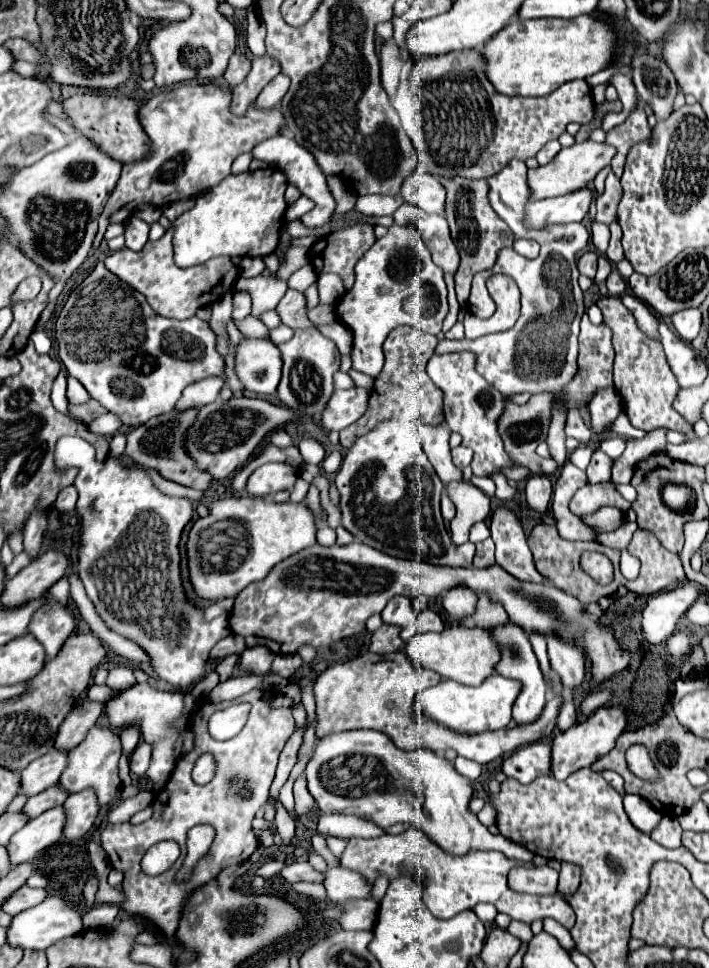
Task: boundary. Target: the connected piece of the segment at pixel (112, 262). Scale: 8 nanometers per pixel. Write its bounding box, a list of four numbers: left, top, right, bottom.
[103,229,239,319]

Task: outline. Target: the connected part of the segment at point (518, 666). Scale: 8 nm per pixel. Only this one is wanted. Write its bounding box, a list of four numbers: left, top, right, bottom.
[487,623,545,725]

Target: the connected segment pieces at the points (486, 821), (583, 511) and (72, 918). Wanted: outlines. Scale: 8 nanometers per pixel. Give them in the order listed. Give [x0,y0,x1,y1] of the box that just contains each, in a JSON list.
[[479,803,495,827],[569,481,631,517],[7,897,83,949]]

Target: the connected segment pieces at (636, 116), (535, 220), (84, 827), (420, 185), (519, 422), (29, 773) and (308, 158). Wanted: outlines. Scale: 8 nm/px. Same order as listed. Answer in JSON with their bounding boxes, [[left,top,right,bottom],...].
[[605,101,651,177],[525,189,597,229],[63,789,99,841],[399,169,445,213],[499,393,557,475],[19,749,67,797],[253,135,335,227]]

